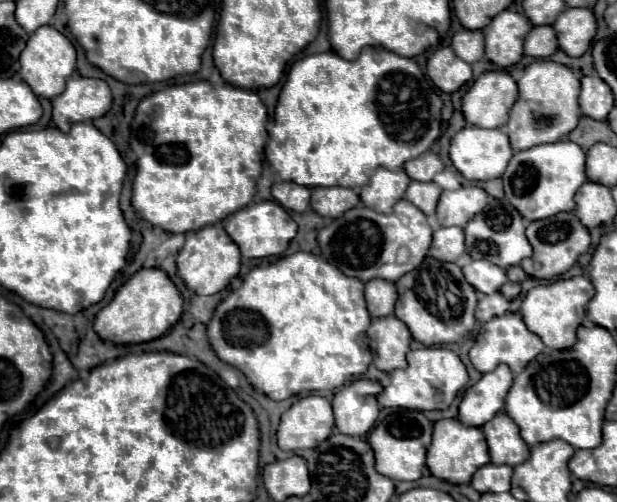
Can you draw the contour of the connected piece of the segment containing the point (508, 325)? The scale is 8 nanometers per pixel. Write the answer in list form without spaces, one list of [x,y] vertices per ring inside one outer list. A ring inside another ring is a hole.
[[[506,313],[506,315],[492,319],[480,327],[476,343],[470,349],[470,361],[480,373],[494,371],[500,363],[506,363],[512,373],[518,373],[518,371],[524,371],[526,363],[530,363],[530,359],[534,359],[542,351],[544,351],[542,339],[538,339],[538,335],[528,331],[522,315],[520,313]]]

